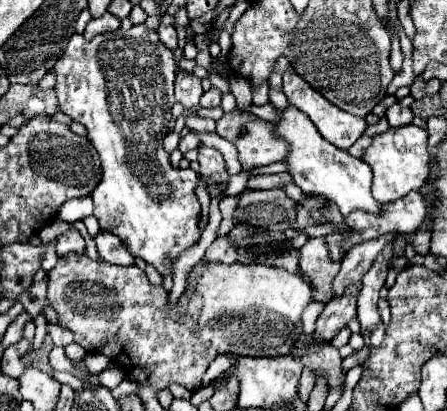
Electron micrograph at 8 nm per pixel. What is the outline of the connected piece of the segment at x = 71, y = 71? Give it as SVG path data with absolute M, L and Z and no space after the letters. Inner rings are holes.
M135 25L129 31L117 31L115 37L95 37L87 41L83 35L73 33L61 61L53 67L57 75L55 91L63 113L85 125L89 141L97 149L103 165L103 177L91 199L95 203L95 217L99 219L101 231L117 233L121 241L129 245L135 257L145 259L163 277L173 277L173 265L183 251L197 245L201 233L197 227L201 203L195 195L199 175L195 171L181 171L171 167L169 155L163 151L163 137L169 129L175 81L175 59L173 51L163 47L157 33L145 25ZM169 259L171 267L165 265Z

